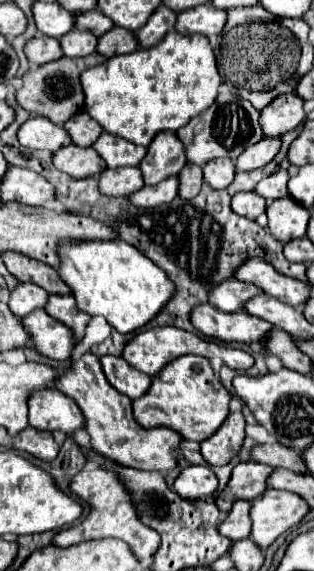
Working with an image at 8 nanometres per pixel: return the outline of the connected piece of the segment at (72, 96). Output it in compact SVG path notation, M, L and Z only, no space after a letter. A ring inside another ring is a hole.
M92 52L90 56L84 56L84 58L62 56L50 64L30 68L22 76L22 88L16 90L16 102L30 114L44 116L44 118L52 120L54 124L64 124L70 116L74 116L74 112L78 112L84 106L84 92L82 92L82 84L80 84L80 74L86 68L102 64L104 60L106 58L102 54Z

